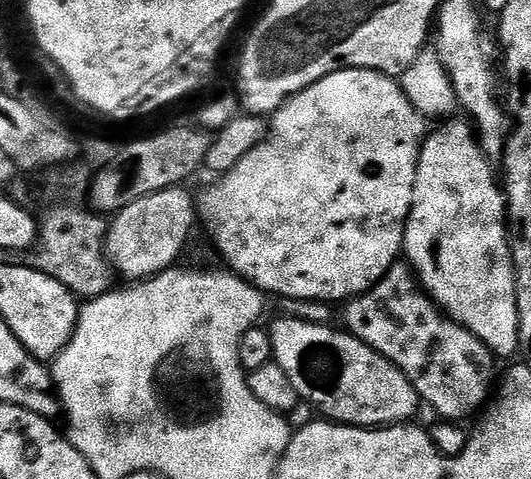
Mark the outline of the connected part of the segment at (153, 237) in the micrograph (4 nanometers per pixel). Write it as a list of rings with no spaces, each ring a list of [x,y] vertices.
[[[176,186],[154,192],[114,213],[107,230],[107,255],[114,271],[127,279],[124,281],[152,279],[178,261],[175,259],[182,254],[191,236],[191,227],[197,224],[196,201],[193,196],[191,200],[185,189]]]

